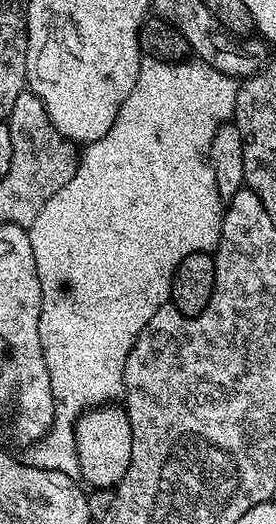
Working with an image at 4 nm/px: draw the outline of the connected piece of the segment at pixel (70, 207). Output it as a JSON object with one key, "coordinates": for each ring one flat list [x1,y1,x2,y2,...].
{"coordinates":[[149,56,143,57,142,67,138,73,136,80,136,88,132,88,132,93,128,95,128,100,124,100,124,108,120,108,120,116,116,116,116,124,112,124,112,128,108,128,108,132,104,132,104,136,100,136,100,140,89,143,85,150,81,153,76,168,76,176,72,176,72,180,68,180,68,184,64,184,64,188,60,188,60,192,56,192,56,196,52,196,52,200,48,200,44,204,40,216,36,216,36,220,28,227,28,237,32,240,32,256,36,256,36,272,40,276,40,292,42,293,42,307,40,308,40,340,42,341,42,351,46,356,46,367,49,370,50,383,54,389,54,422,50,425,50,430,39,442,33,443,29,447,30,450,24,454,25,461,32,466,43,466,46,470,59,470,64,472,72,479,77,479,80,475,80,464,78,463,78,453,76,452,76,436,74,435,74,425,78,423,78,417,81,416,87,408,97,408,107,400,114,398,123,393,122,389,122,369,128,360,128,352,132,352,132,348,136,344,136,340,140,336,140,332,144,328,144,324,148,324,148,320,152,320,152,316,156,316,159,308,170,302,170,289,172,288,172,276,176,272,176,268,180,264,180,260,184,260,184,256,189,254,200,254,210,252,218,245,218,240,222,236,222,215,224,213,224,199,218,195,216,186,216,176,214,175,214,164,210,161,210,140,216,136,218,127,224,122,231,121,234,116,234,105,236,104,236,96,238,95,239,83,235,79,229,78,227,74,221,74,216,68,207,66,206,63,197,60,187,60,184,62,164,62,157,58]]}

